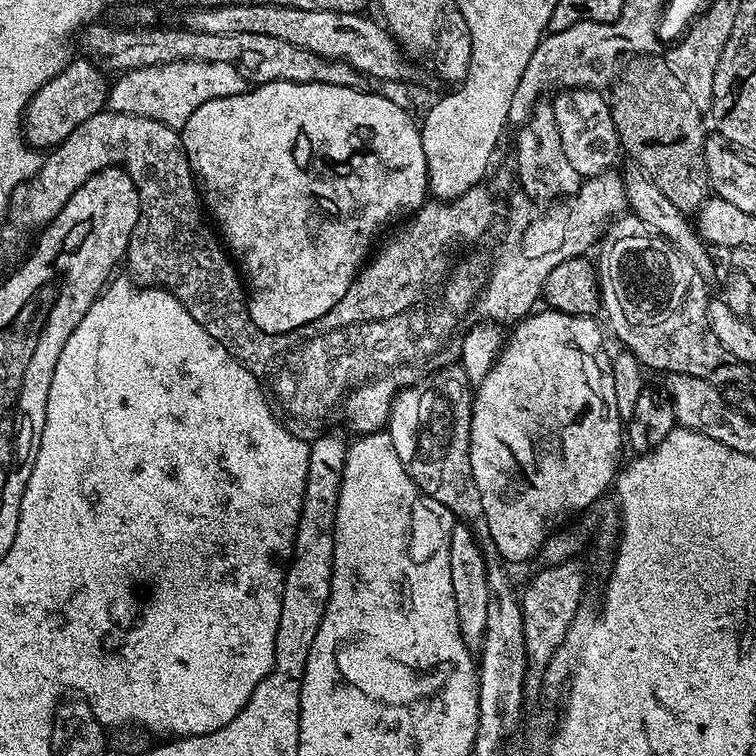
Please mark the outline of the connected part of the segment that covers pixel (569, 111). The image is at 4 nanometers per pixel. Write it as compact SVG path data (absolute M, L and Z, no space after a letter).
M566 88L555 93L551 105L558 122L558 135L562 138L562 151L570 166L578 170L581 178L609 171L621 146L612 121L612 105L605 93L595 88Z

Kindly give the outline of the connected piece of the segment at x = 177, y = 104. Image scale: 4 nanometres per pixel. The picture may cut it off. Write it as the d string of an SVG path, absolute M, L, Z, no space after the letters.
M184 60L158 66L129 68L111 83L106 106L114 113L150 117L179 130L203 102L213 101L214 98L232 97L247 91L247 88L248 83L242 78L241 72L229 63Z

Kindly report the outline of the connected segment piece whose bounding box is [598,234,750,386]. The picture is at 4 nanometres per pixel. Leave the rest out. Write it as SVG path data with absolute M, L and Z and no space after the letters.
M644 234L648 236L620 236L608 249L604 252L604 261L599 261L598 275L600 277L600 298L602 301L603 315L608 315L608 324L612 327L612 332L621 340L623 347L630 351L637 357L641 365L645 369L657 368L660 374L667 374L670 372L677 372L678 374L690 374L694 378L702 378L703 380L711 380L717 386L725 386L724 384L740 384L750 374L750 368L736 360L734 354L728 353L726 348L718 340L718 337L709 320L707 313L708 304L710 301L710 294L706 285L705 277L698 274L698 270L694 270L694 266L687 260L682 253L680 253L671 240L663 240L661 236L655 234Z

